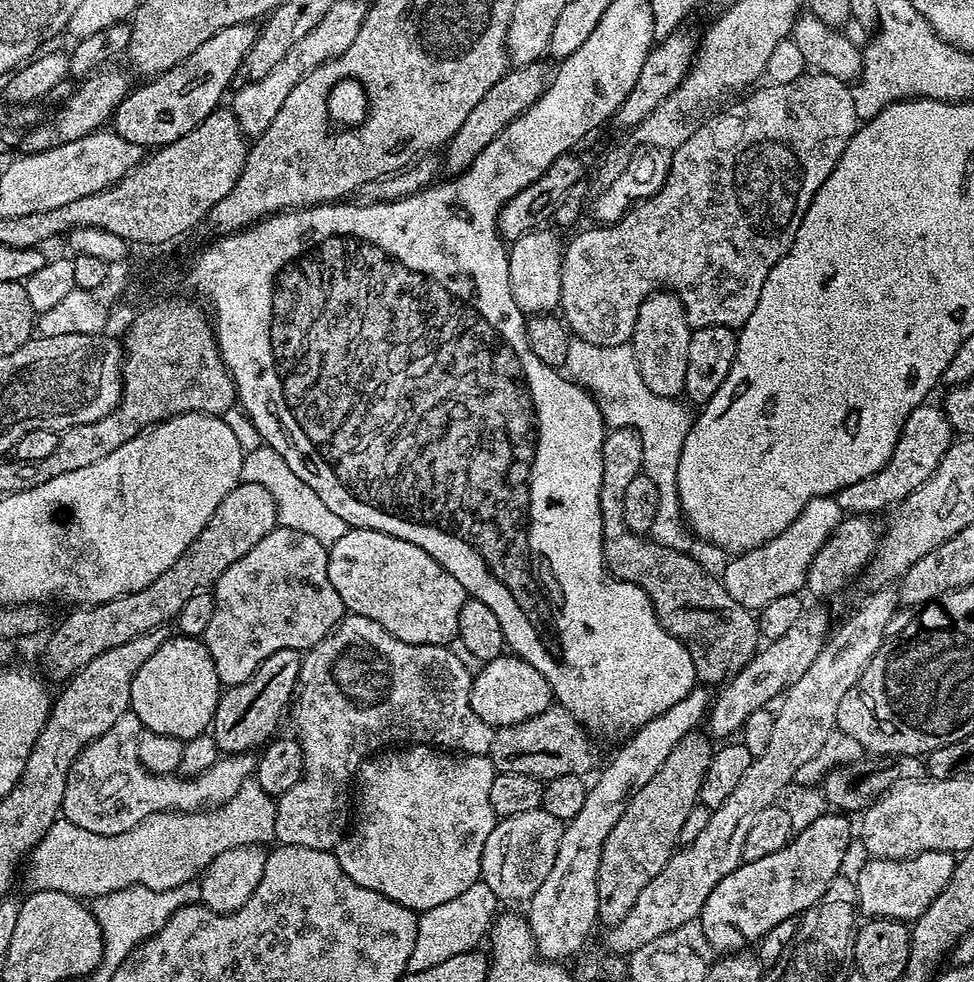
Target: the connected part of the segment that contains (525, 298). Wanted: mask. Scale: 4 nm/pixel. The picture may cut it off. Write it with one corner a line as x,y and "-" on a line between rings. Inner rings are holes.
541,226
533,232
527,232
511,241
508,248
508,269
510,270
510,294
514,294
514,302
525,314
555,313
560,308
560,295
562,294
562,262
564,261
564,248
562,240
548,229

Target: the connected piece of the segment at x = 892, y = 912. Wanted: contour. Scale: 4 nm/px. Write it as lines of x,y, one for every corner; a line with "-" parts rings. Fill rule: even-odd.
923,852
904,860
865,859
860,873
854,876
856,902
865,917
878,920
915,922
942,894
950,874
954,874
957,857
950,852

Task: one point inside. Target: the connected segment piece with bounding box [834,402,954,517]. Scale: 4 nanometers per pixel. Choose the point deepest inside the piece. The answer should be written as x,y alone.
924,438

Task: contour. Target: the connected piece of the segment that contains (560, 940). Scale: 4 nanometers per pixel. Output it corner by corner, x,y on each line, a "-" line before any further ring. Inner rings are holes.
704,686
692,689
682,702
670,706
650,722
646,722
627,737
628,740
612,756
612,761
599,769
600,777
591,781
586,802
574,818
564,824
564,833
558,842
558,854
550,874
546,874
542,886
526,902
526,919
536,951
545,960
567,961
581,951
588,940
592,927
598,924
598,866
602,862
604,840
610,838
610,830
622,818
629,798
640,789
640,785
650,782
658,774
658,766
670,758
670,750
686,738
686,734
701,727
710,707
710,692

